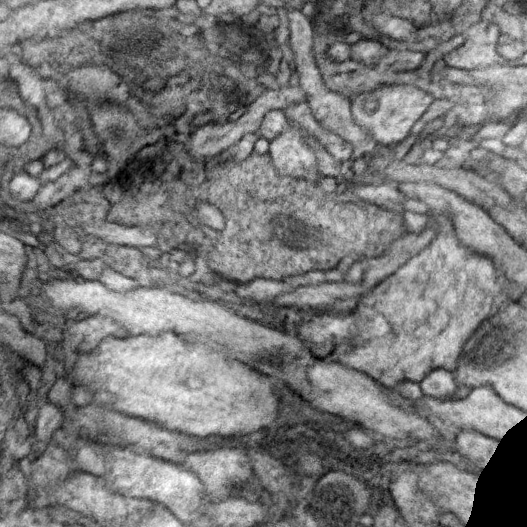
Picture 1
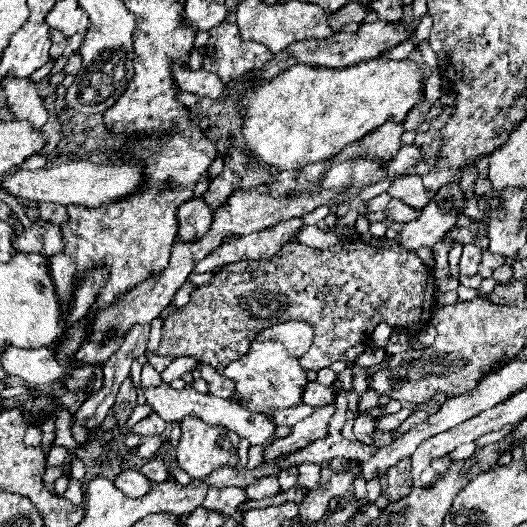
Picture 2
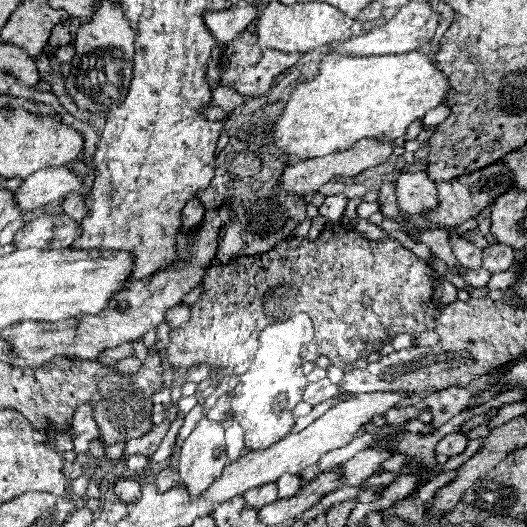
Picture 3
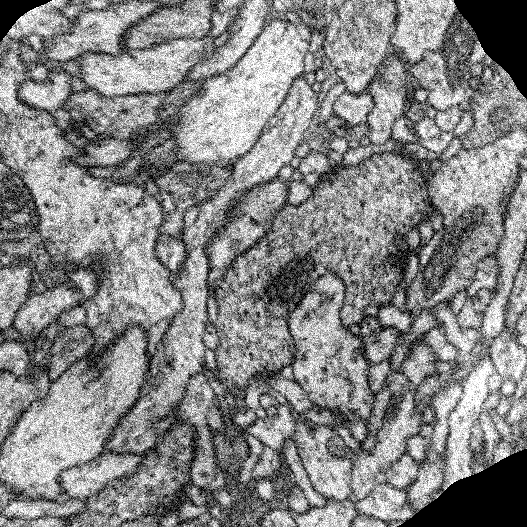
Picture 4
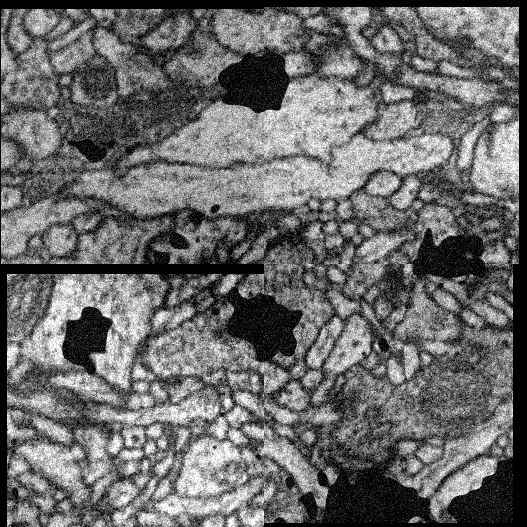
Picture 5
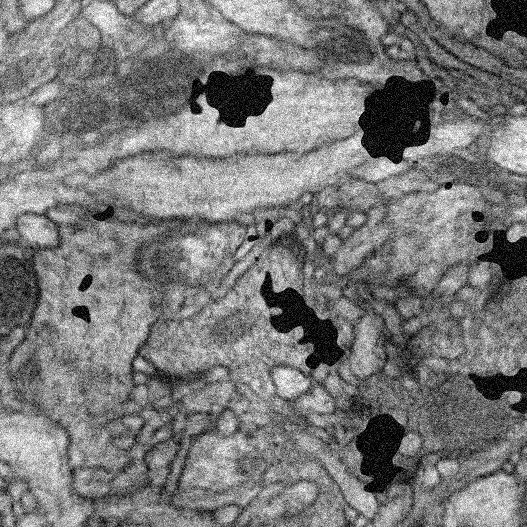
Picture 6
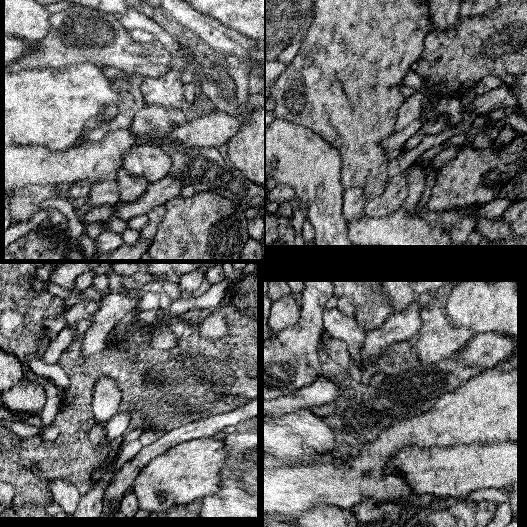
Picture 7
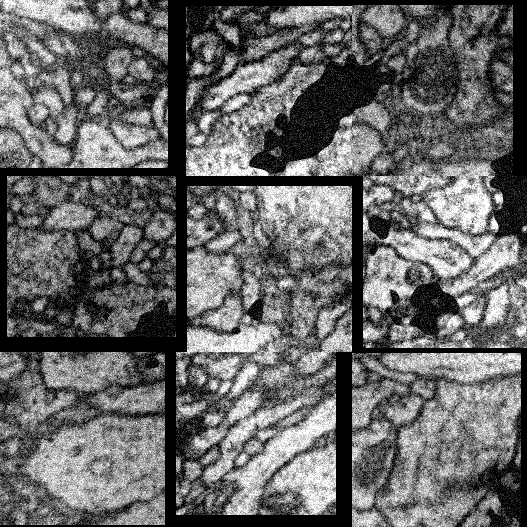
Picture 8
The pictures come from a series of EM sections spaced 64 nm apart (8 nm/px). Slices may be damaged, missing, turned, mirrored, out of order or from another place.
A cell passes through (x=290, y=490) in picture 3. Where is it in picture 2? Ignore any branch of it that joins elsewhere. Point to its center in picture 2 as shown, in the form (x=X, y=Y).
(x=287, y=477)

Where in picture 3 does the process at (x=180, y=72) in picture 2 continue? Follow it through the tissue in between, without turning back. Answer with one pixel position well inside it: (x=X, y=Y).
(x=229, y=99)

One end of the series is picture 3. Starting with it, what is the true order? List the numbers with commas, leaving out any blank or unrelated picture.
3, 4, 2, 8, 1, 5, 6, 7

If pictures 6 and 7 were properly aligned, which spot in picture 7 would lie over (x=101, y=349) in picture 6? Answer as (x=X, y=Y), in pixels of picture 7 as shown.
(x=370, y=67)

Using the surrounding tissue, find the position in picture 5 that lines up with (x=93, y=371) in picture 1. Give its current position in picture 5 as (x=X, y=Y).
(x=371, y=93)

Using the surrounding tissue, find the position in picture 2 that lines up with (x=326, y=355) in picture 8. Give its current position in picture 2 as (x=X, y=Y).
(x=516, y=377)

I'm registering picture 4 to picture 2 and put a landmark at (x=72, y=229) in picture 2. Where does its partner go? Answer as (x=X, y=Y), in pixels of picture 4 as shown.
(x=94, y=322)

